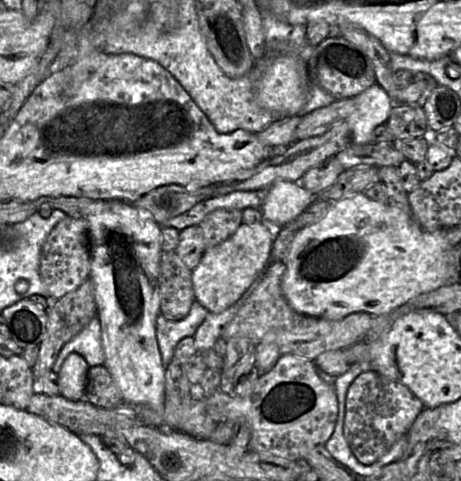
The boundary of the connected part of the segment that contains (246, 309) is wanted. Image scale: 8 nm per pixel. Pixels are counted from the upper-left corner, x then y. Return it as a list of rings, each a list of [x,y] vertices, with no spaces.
[[[273,261],[264,270],[257,288],[235,314],[221,339],[248,338],[258,342],[267,334],[275,336],[281,354],[290,354],[315,360],[320,354],[345,349],[360,341],[372,325],[372,315],[353,313],[340,320],[327,320],[296,312],[285,299],[281,280],[285,273],[284,261]]]

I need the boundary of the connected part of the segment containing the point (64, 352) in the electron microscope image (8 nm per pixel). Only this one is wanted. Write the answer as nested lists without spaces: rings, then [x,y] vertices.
[[[98,316],[93,317],[86,327],[62,347],[52,367],[55,373],[60,372],[65,359],[72,352],[83,356],[89,367],[104,365],[105,354]]]

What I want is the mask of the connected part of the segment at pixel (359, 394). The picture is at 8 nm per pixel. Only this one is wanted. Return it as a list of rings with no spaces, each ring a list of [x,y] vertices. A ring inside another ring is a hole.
[[[366,371],[350,385],[345,400],[344,436],[359,462],[371,465],[408,432],[426,408],[406,386],[377,372]]]

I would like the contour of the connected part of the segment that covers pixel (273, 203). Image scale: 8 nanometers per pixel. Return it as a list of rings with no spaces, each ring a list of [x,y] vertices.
[[[277,181],[267,188],[260,210],[269,226],[281,229],[317,199],[318,194],[309,192],[300,182]]]

